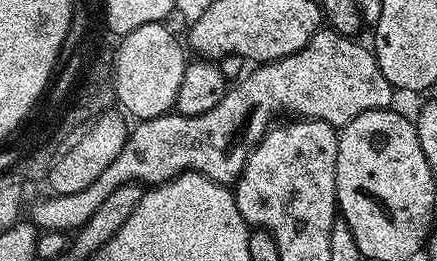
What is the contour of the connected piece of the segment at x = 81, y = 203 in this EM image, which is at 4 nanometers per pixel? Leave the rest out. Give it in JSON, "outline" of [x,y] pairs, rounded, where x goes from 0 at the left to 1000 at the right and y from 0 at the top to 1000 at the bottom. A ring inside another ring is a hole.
{"outline":[[[732,115],[689,192],[641,230],[616,230],[577,257],[584,264],[574,261],[554,303],[522,333],[506,391],[497,391],[487,421],[449,444],[384,437],[316,464],[293,502],[286,559],[277,559],[277,590],[268,590],[268,605],[259,605],[259,621],[240,636],[236,663],[215,697],[204,697],[204,713],[195,713],[195,728],[176,743],[137,751],[108,743],[101,766],[89,766],[73,789],[69,854],[78,858],[82,877],[103,889],[169,893],[188,874],[195,851],[204,851],[204,835],[213,835],[222,789],[231,789],[231,774],[240,774],[240,759],[249,759],[249,743],[259,743],[268,713],[288,705],[362,713],[375,705],[380,690],[396,686],[398,674],[410,674],[416,659],[455,659],[499,705],[535,709],[593,533],[632,471],[629,429],[659,429],[659,448],[666,452],[732,460],[773,498],[808,467],[817,437],[895,414],[904,341],[895,333],[881,284],[872,284],[872,253],[858,230],[856,195],[842,172],[838,184],[835,172],[819,169],[822,161],[819,149],[783,138],[776,123]]]}

